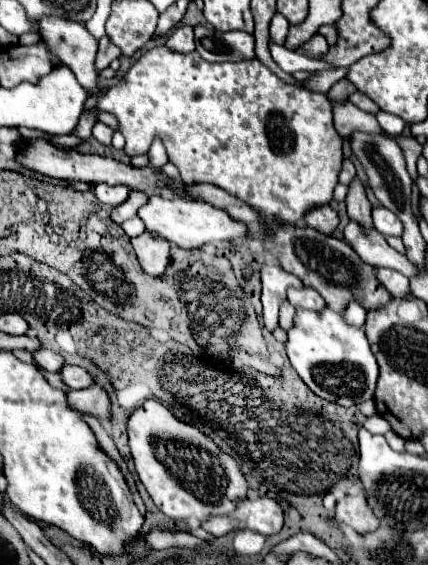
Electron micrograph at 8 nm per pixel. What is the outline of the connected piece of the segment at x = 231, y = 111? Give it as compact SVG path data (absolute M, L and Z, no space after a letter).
M47 16L39 22L39 32L41 32L41 38L43 42L47 44L49 52L55 54L59 58L59 62L63 62L65 66L69 66L75 74L75 78L79 80L79 84L87 90L89 96L93 96L97 100L97 108L99 110L105 110L105 112L111 112L117 116L119 120L119 130L121 134L125 136L125 152L129 156L139 156L139 154L147 154L149 152L149 146L153 142L155 136L159 136L167 148L167 154L169 154L169 162L173 162L179 172L181 172L181 180L185 184L201 184L201 182L209 182L209 184L215 184L223 190L227 190L229 194L237 196L239 200L251 204L255 210L259 210L261 214L275 214L281 218L283 224L299 224L301 218L305 216L307 210L319 206L319 204L329 204L333 200L333 188L337 186L337 176L339 176L339 170L341 170L341 162L343 162L343 154L341 154L341 146L343 146L343 140L339 138L339 134L335 132L333 128L333 108L327 100L325 94L317 94L317 92L309 92L301 86L293 86L293 84L285 84L281 78L277 78L265 64L259 62L259 58L253 58L253 60L241 60L241 62L207 62L203 60L197 52L175 52L171 48L167 48L165 44L161 46L153 46L149 48L133 66L131 70L127 72L127 80L125 84L121 86L115 86L111 88L111 102L105 102L99 86L97 86L97 74L95 74L95 54L97 54L97 40L87 32L87 28L79 22L71 22L71 20L61 20L61 18L55 18L55 16Z

